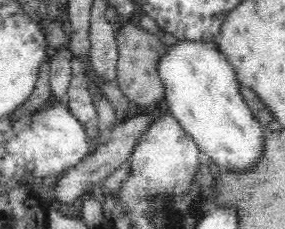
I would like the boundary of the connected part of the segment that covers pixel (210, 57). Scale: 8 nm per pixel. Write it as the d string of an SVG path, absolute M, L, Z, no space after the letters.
M178 39L176 44L165 46L164 54L156 62L156 70L165 90L161 104L193 138L204 158L218 162L220 170L240 170L254 162L262 152L264 127L254 118L243 99L235 66L217 44Z

